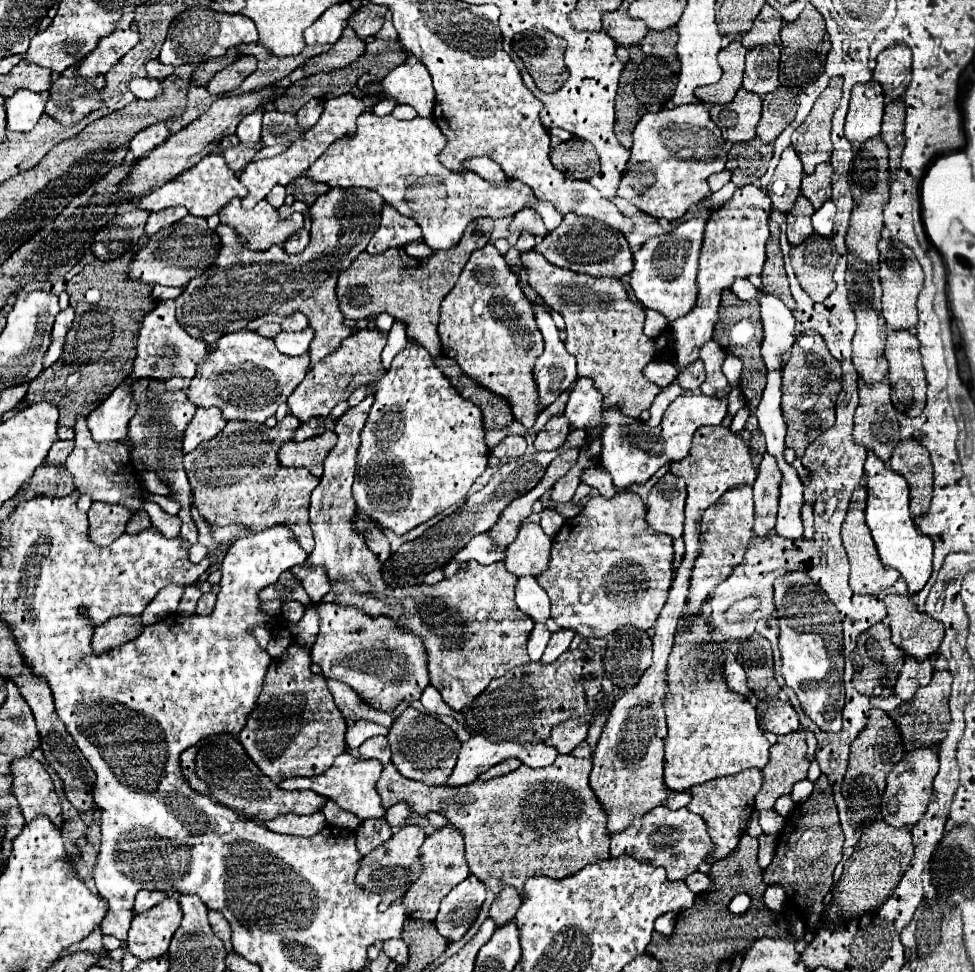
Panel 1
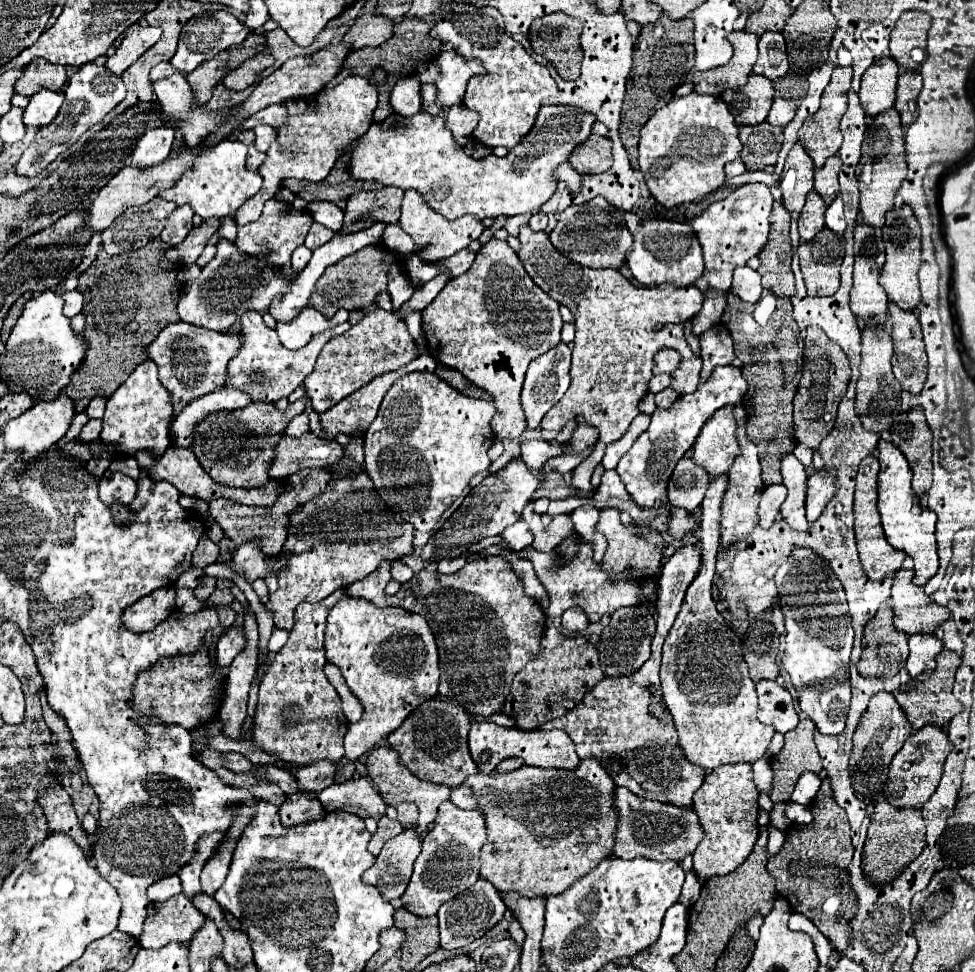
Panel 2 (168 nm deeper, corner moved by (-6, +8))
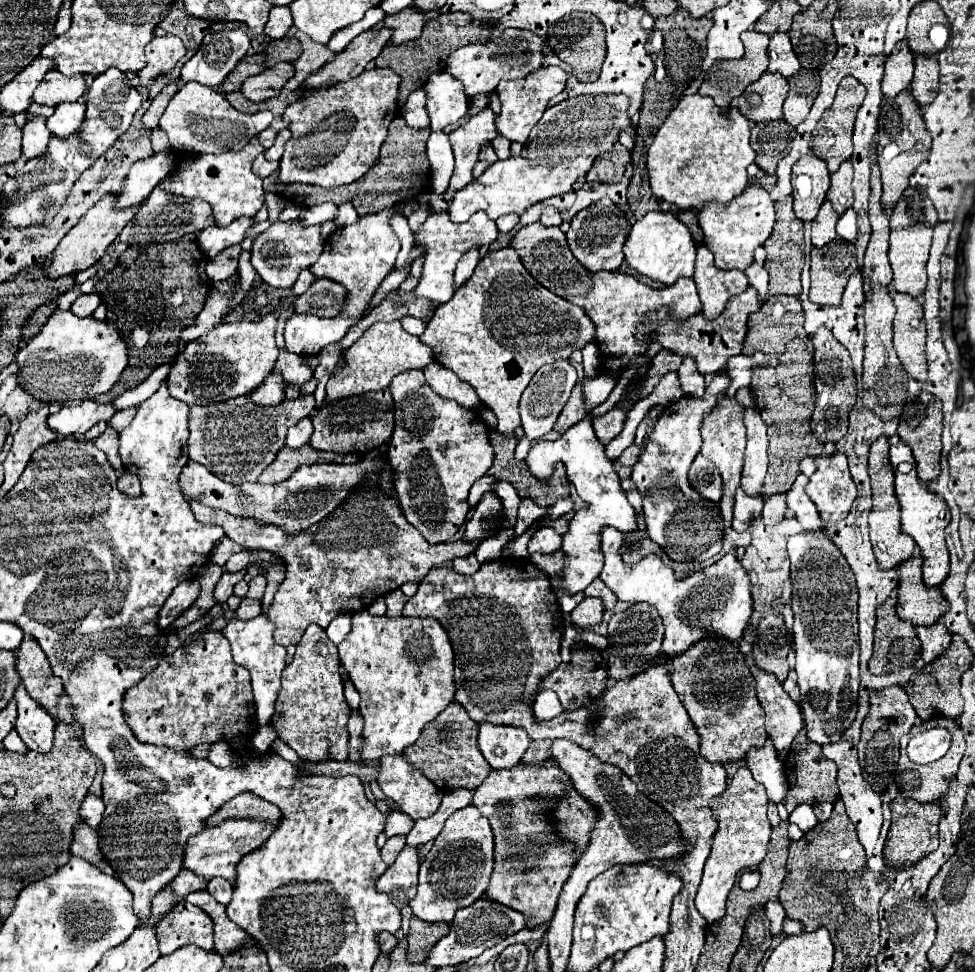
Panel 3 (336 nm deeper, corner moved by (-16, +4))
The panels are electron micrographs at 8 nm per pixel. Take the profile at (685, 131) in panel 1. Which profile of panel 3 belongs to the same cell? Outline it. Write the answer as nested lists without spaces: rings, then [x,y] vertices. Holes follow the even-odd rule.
[[[700,94],[684,96],[660,126],[648,150],[648,182],[656,198],[680,210],[700,208],[710,200],[728,202],[746,188],[746,168],[754,162],[754,156],[748,120],[736,108],[720,108],[712,98]]]

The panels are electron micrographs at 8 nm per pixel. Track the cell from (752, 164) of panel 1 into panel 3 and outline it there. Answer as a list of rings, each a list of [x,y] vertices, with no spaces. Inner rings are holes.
[[[768,120],[752,126],[752,148],[756,152],[756,164],[774,174],[778,160],[782,160],[792,148],[794,128],[784,120]]]

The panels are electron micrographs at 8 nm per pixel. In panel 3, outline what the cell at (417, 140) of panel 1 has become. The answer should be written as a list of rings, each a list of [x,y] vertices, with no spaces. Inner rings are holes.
[[[584,94],[550,106],[532,128],[528,144],[524,144],[518,158],[510,156],[508,160],[498,160],[480,176],[480,180],[474,180],[456,192],[454,200],[448,204],[452,222],[466,222],[478,210],[484,210],[490,220],[498,220],[512,212],[522,214],[536,202],[568,192],[578,178],[588,174],[602,152],[612,150],[618,134],[632,128],[628,96]]]

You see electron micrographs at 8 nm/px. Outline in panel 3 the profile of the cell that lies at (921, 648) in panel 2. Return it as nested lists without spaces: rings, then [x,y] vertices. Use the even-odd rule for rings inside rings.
[[[936,622],[932,626],[918,626],[916,632],[922,642],[922,658],[926,664],[936,660],[936,656],[940,656],[940,652],[944,652],[952,640],[952,634],[942,622]]]

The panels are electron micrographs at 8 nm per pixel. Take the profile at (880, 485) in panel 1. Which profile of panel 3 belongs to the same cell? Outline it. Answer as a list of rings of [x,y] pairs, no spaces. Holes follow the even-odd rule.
[[[898,440],[896,444],[890,446],[890,462],[894,468],[898,468],[898,464],[902,464],[902,462],[912,464],[912,470],[908,474],[902,474],[896,470],[896,496],[898,496],[898,502],[902,508],[902,532],[908,532],[922,550],[924,584],[926,586],[940,586],[948,578],[948,572],[950,572],[950,552],[948,552],[946,540],[944,540],[944,528],[950,524],[950,510],[948,510],[942,496],[932,494],[928,488],[924,488],[920,484],[912,450],[902,440]]]

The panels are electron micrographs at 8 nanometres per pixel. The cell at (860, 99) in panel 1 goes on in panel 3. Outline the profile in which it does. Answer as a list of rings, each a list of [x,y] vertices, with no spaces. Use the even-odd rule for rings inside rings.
[[[900,42],[886,58],[886,72],[882,80],[884,98],[892,98],[898,92],[906,90],[912,82],[912,74],[914,74],[914,54],[910,52],[906,42]]]

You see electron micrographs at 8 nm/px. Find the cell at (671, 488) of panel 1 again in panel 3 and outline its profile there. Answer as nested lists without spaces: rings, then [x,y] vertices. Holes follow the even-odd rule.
[[[702,454],[696,456],[696,460],[690,466],[690,486],[700,492],[704,498],[712,500],[712,502],[720,502],[722,498],[722,478],[718,468],[708,462],[708,458],[704,458]]]

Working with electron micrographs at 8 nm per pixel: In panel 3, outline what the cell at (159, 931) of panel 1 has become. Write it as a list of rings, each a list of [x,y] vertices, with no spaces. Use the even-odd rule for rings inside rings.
[[[178,902],[170,914],[166,914],[156,926],[160,952],[172,954],[186,944],[196,944],[204,950],[214,950],[212,920],[200,908]]]

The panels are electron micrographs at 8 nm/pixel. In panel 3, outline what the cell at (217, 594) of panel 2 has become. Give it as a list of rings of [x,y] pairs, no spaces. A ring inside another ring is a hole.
[[[242,598],[240,602],[240,608],[236,610],[236,616],[240,620],[250,620],[250,618],[256,618],[262,614],[262,604],[260,600],[250,600],[250,598]]]

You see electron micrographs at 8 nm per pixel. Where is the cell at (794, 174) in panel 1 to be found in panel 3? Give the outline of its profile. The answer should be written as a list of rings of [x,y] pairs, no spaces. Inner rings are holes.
[[[812,152],[802,156],[792,168],[792,188],[796,216],[802,222],[814,220],[830,188],[830,172],[824,160],[818,160]]]

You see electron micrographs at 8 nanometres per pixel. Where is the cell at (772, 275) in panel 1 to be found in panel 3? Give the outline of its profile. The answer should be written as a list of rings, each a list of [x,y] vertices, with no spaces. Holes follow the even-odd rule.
[[[784,196],[784,198],[776,200],[776,224],[774,224],[772,236],[764,242],[764,248],[768,252],[764,268],[770,274],[766,298],[776,296],[776,294],[798,296],[802,292],[800,272],[804,268],[804,224],[802,224],[802,220],[796,218],[796,214],[792,210],[792,196]]]

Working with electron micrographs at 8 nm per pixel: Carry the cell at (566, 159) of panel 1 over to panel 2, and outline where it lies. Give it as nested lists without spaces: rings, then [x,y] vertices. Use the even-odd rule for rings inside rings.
[[[590,136],[570,154],[570,164],[580,174],[600,174],[612,166],[610,140],[606,136]]]

